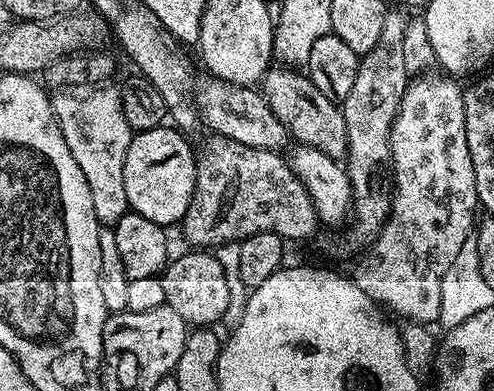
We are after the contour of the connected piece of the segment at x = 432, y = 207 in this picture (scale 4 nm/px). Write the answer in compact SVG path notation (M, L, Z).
M420 74L409 79L408 89L400 99L400 108L390 134L390 165L396 175L396 188L394 184L391 193L392 211L376 241L359 257L360 265L354 271L354 279L371 300L389 313L397 312L412 324L432 326L440 319L442 282L448 271L457 267L456 259L464 243L467 240L469 243L473 235L478 201L474 162L470 162L470 146L466 142L466 114L461 85L456 85L459 83L455 79L444 74L428 75L432 74Z

